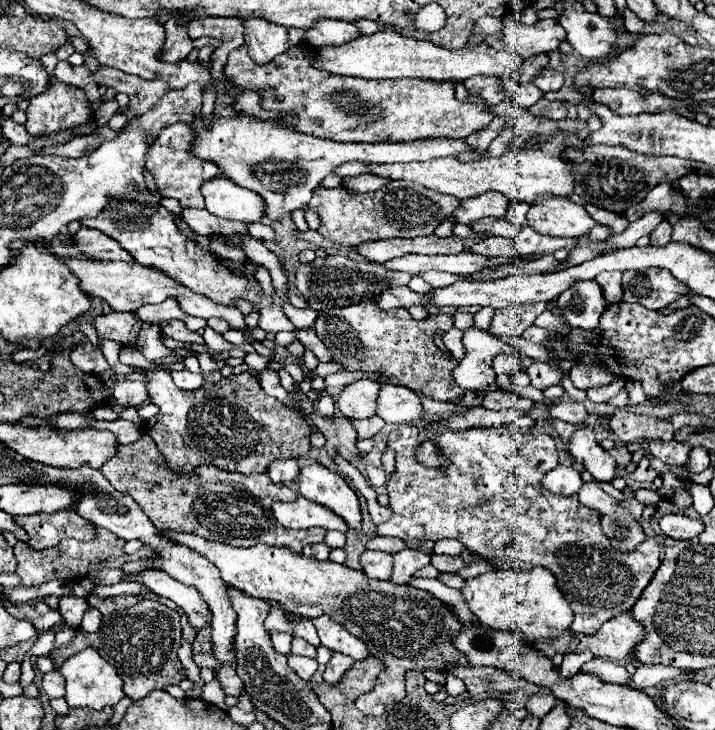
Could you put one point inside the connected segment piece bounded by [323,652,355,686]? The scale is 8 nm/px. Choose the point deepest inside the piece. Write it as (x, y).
(336, 667)

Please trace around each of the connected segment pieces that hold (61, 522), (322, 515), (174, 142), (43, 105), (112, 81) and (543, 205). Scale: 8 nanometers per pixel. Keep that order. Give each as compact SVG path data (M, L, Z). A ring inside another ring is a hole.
M59 510L55 514L35 514L35 516L13 516L15 524L23 528L29 536L27 544L33 550L45 550L57 546L65 538L91 540L95 528L89 520L81 518L73 510Z
M299 496L295 502L275 502L273 514L285 528L311 528L311 526L323 526L327 530L341 530L347 532L347 524L335 516L335 512L329 512L327 508L321 508L321 504L315 504L313 500L307 500Z
M179 122L163 128L159 138L149 146L145 156L145 168L155 176L157 188L161 196L179 200L181 208L205 208L201 184L219 174L219 168L209 160L199 160L199 156L191 156L191 140L195 140L195 132L191 132L191 124Z
M51 78L51 84L47 88L47 92L31 98L29 100L29 108L27 108L27 132L29 136L41 136L41 134L53 134L53 132L61 132L61 130L73 130L81 124L93 122L93 110L89 106L89 100L85 96L85 92L81 88L75 86L67 86L63 82L59 82L57 78Z
M107 66L93 74L93 78L99 86L113 86L117 92L125 92L131 98L129 110L125 112L129 118L133 114L147 112L157 100L161 100L161 96L167 94L167 90L171 90L161 80L143 80L139 76L131 76Z
M549 196L547 200L535 200L527 212L527 224L539 234L581 238L595 226L593 218L579 204L569 202L565 196Z

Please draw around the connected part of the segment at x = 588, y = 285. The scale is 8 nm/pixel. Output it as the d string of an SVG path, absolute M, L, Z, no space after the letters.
M585 280L575 282L563 296L547 304L547 310L553 308L561 308L561 318L569 326L595 330L599 328L599 316L605 312L605 298L595 280Z

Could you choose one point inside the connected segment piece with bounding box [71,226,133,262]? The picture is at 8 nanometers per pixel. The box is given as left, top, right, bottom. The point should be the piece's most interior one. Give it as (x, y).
(93, 244)

